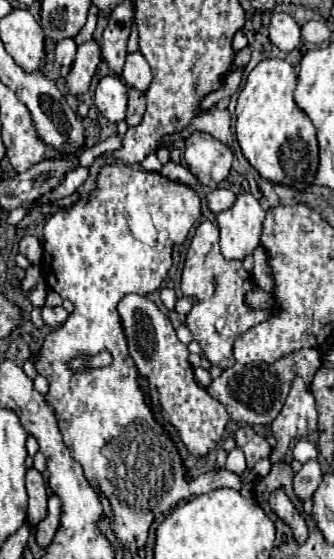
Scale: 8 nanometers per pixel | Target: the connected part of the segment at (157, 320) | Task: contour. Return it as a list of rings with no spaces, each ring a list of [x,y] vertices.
[[[138,294],[124,296],[118,304],[118,312],[128,338],[130,356],[140,374],[150,380],[152,404],[158,406],[162,416],[178,428],[188,452],[198,456],[208,454],[222,438],[230,418],[226,408],[196,384],[194,368],[188,362],[188,348],[176,338],[170,318],[160,312],[150,298]]]

